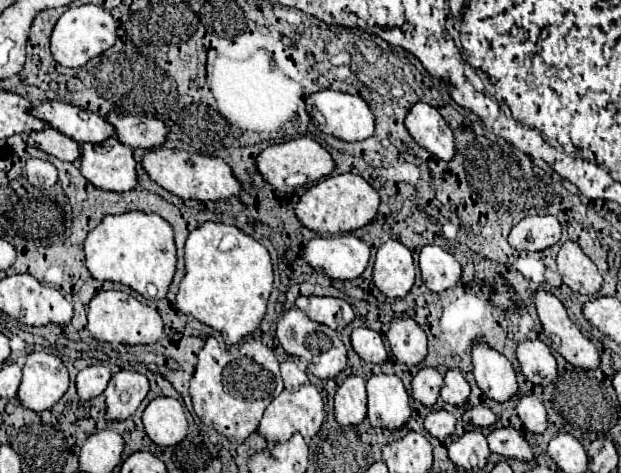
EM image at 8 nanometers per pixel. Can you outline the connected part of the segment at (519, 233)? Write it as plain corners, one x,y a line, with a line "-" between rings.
528,215
512,227
508,243
518,251
544,251
558,243
562,227
552,215

